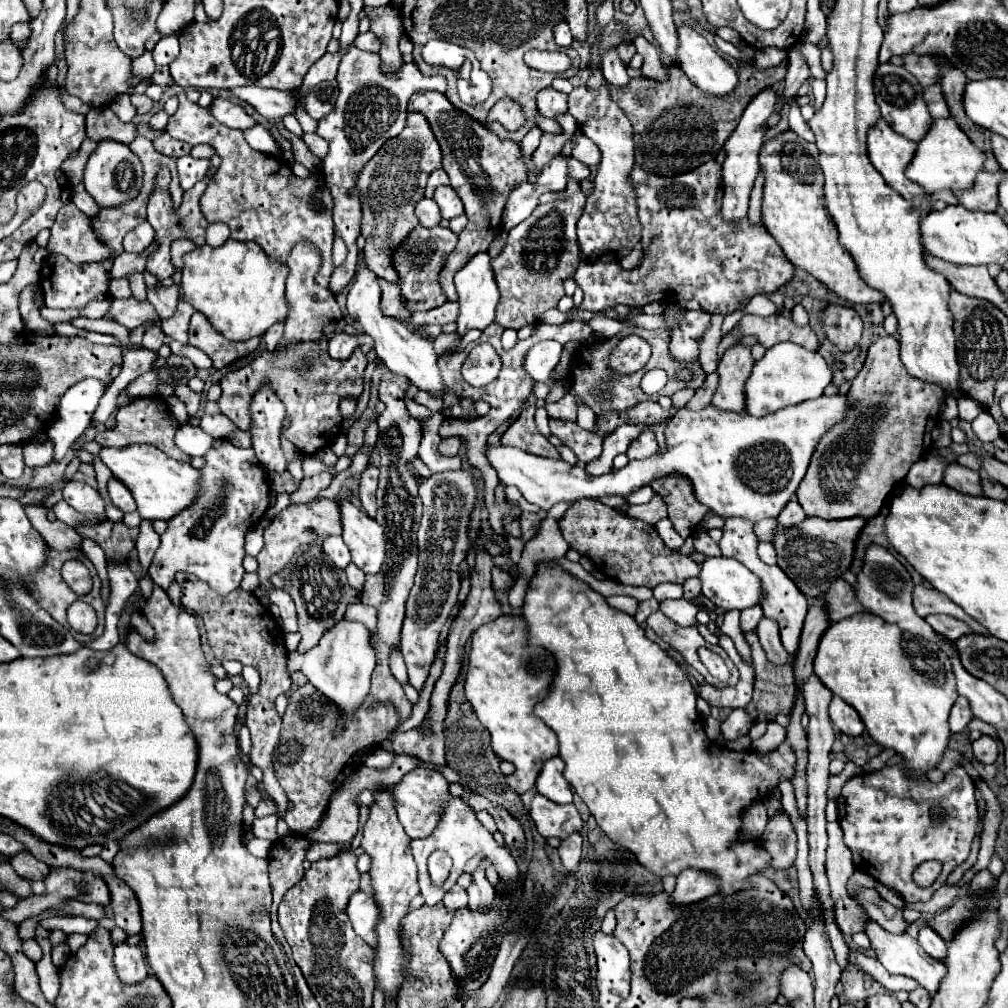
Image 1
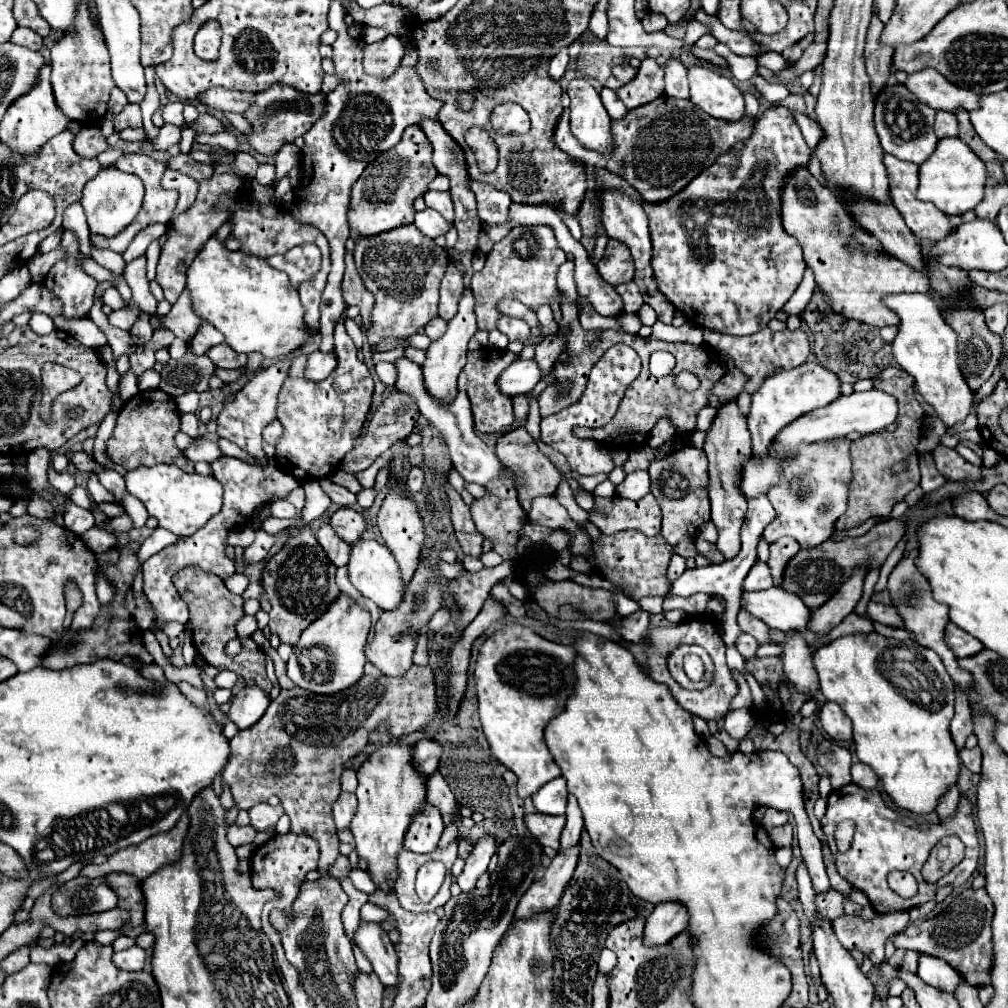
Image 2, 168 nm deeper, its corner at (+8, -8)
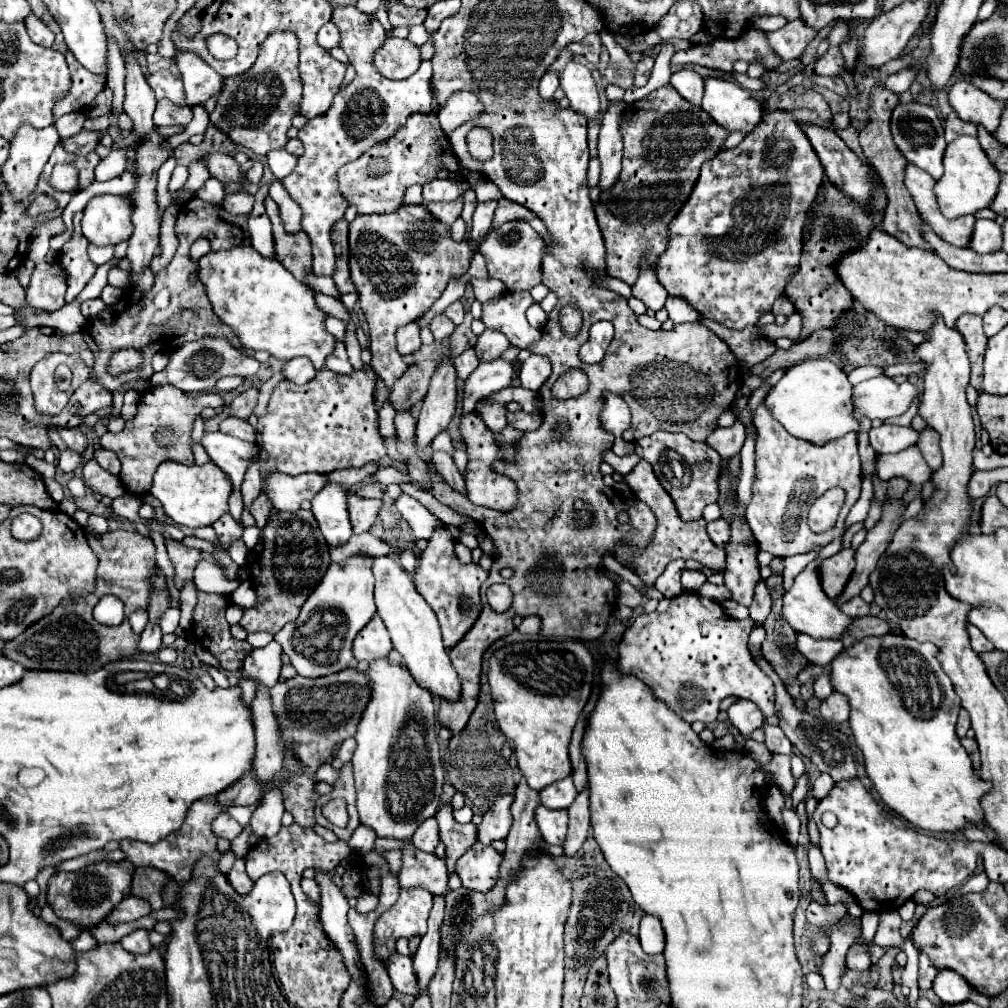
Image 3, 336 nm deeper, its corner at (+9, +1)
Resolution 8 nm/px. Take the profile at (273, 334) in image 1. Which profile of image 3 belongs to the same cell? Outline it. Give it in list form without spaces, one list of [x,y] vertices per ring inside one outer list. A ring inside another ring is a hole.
[[[198,339],[188,341],[182,347],[174,349],[170,353],[168,367],[160,373],[152,375],[152,385],[174,385],[182,389],[184,393],[192,391],[212,391],[216,381],[224,375],[240,375],[240,377],[252,377],[258,371],[260,363],[238,349],[234,349],[226,339]]]

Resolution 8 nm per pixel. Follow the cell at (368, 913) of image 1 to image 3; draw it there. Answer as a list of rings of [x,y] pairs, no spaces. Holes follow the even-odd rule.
[[[392,953],[392,957],[388,957],[388,975],[392,979],[392,985],[396,991],[400,993],[408,993],[408,995],[416,995],[418,993],[418,985],[416,985],[416,975],[412,969],[412,959],[400,953]]]

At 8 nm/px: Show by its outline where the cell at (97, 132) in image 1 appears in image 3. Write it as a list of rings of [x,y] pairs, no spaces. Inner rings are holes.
[[[82,129],[78,135],[64,139],[64,149],[70,151],[70,153],[76,153],[76,155],[86,155],[86,153],[90,153],[90,151],[96,149],[98,139],[100,139],[98,131],[86,131],[86,129]]]

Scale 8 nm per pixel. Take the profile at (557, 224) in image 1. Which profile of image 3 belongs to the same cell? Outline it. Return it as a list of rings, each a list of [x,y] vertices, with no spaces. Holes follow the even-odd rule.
[[[510,221],[498,229],[492,229],[486,239],[480,243],[478,251],[486,259],[488,275],[500,279],[508,291],[530,291],[542,281],[542,259],[546,255],[544,239],[530,227],[528,221]]]

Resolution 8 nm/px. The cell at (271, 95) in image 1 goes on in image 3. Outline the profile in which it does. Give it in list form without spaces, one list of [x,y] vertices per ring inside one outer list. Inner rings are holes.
[[[180,53],[176,57],[176,65],[182,75],[190,107],[204,105],[210,97],[218,97],[220,89],[224,89],[224,77],[220,77],[194,53]]]

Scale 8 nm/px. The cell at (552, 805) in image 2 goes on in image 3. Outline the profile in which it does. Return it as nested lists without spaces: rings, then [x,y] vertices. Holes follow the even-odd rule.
[[[564,777],[540,791],[542,805],[548,809],[568,809],[576,799],[576,787],[570,777]]]

